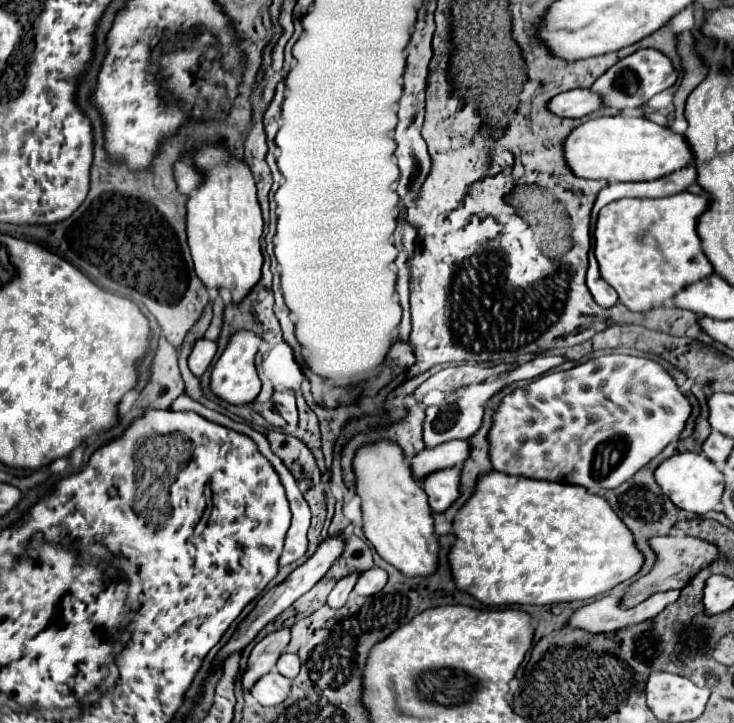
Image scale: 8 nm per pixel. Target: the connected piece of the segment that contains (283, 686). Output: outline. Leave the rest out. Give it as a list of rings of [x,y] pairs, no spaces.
[[[270,672],[268,676],[260,678],[254,688],[252,688],[252,696],[262,704],[262,706],[276,706],[280,702],[284,702],[290,694],[292,688],[292,680],[284,678],[278,672]]]

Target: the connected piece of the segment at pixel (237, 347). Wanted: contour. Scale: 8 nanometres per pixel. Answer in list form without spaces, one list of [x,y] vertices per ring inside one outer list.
[[[238,332],[236,336],[232,336],[232,340],[228,342],[224,354],[218,358],[216,366],[212,368],[212,376],[210,376],[210,388],[212,392],[226,400],[228,404],[250,404],[258,392],[260,392],[260,378],[256,374],[256,368],[254,368],[254,358],[256,358],[256,352],[260,348],[260,336],[252,334],[252,332]]]

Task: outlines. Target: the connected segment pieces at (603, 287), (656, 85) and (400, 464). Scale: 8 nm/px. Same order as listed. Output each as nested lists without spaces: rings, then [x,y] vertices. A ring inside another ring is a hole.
[[[590,252],[590,268],[588,268],[588,276],[586,276],[586,286],[594,298],[594,302],[602,308],[612,308],[618,302],[618,294],[616,290],[612,290],[612,286],[608,286],[598,272],[598,262],[594,258],[594,254]]]
[[[644,48],[644,50],[638,50],[638,52],[622,58],[612,68],[608,68],[592,84],[592,88],[604,96],[604,102],[608,102],[608,106],[618,108],[618,110],[634,110],[638,106],[646,104],[654,94],[674,86],[676,80],[678,80],[678,70],[674,68],[672,60],[666,58],[666,54],[662,54],[660,50]]]
[[[392,442],[364,446],[354,458],[354,470],[358,480],[356,490],[362,498],[364,534],[372,542],[374,550],[408,578],[428,578],[436,574],[440,542],[434,532],[432,510],[420,482],[412,478],[402,450]]]

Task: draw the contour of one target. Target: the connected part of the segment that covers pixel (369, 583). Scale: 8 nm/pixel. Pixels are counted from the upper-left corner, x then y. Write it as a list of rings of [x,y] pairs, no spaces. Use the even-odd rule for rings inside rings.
[[[374,566],[374,568],[360,574],[360,578],[358,578],[356,586],[354,586],[354,594],[358,594],[358,596],[374,596],[386,586],[386,580],[388,580],[386,572],[382,568]]]

